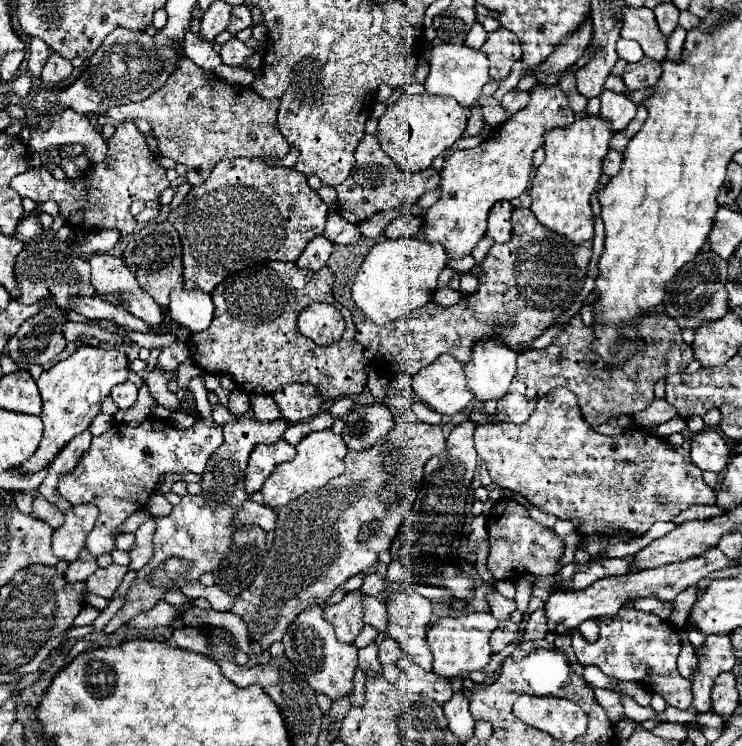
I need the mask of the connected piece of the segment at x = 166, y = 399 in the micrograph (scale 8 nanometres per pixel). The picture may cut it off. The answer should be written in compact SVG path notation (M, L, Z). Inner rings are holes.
M155 368L153 372L139 372L139 376L143 378L143 382L147 382L147 386L149 386L149 390L151 390L151 396L155 398L155 402L157 402L159 406L165 406L165 408L171 410L171 412L179 410L179 406L181 406L179 398L177 398L173 392L169 392L169 388L167 388L167 382L169 382L171 378L175 378L177 374L173 374L173 372L163 372L161 368Z

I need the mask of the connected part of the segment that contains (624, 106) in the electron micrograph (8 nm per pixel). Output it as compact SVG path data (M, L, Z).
M605 90L601 94L601 114L605 120L611 122L611 128L615 132L623 130L635 116L637 106L625 96L625 94L617 94L611 90Z

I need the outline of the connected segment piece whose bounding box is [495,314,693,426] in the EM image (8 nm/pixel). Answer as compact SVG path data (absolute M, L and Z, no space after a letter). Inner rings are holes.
M651 314L634 322L639 337L645 342L643 352L635 352L623 368L615 368L615 372L607 372L607 364L595 352L591 352L591 342L595 338L593 326L585 326L583 320L571 320L571 324L561 330L555 340L541 350L525 350L517 358L517 374L507 390L507 396L499 400L497 420L523 424L529 414L535 410L535 404L541 396L557 386L567 386L579 398L579 406L583 418L589 426L599 426L621 414L637 414L645 410L655 398L653 386L657 380L669 376L669 372L685 372L689 362L693 360L693 350L683 342L681 330L673 318L667 314Z

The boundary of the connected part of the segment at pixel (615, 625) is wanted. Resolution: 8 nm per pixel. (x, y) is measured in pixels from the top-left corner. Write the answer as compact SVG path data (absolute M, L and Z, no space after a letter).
M633 600L623 604L623 608L615 616L599 618L599 638L593 644L587 642L579 630L571 632L577 660L583 666L597 666L601 672L615 680L645 682L655 694L661 694L669 706L681 710L689 708L693 702L691 682L677 670L677 656L681 650L679 636L675 634L675 630L671 630L671 624L655 614L633 608L631 602Z

